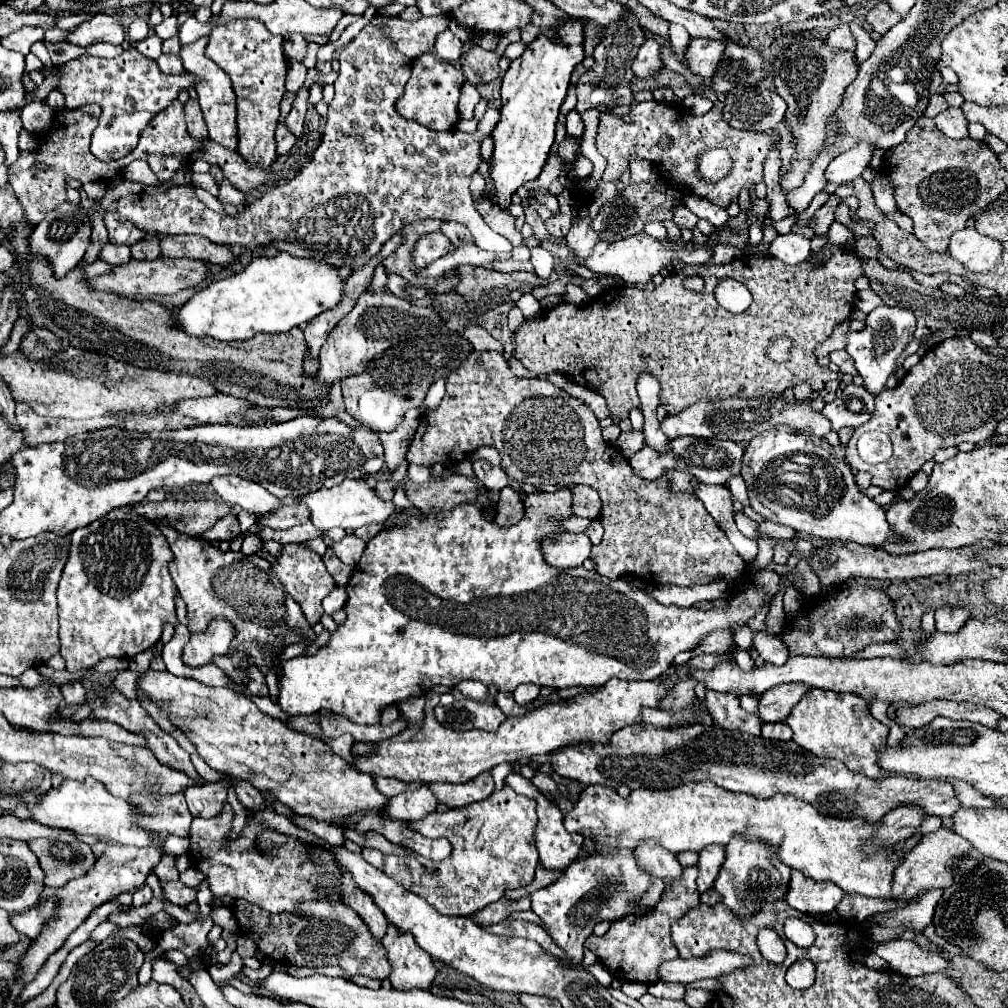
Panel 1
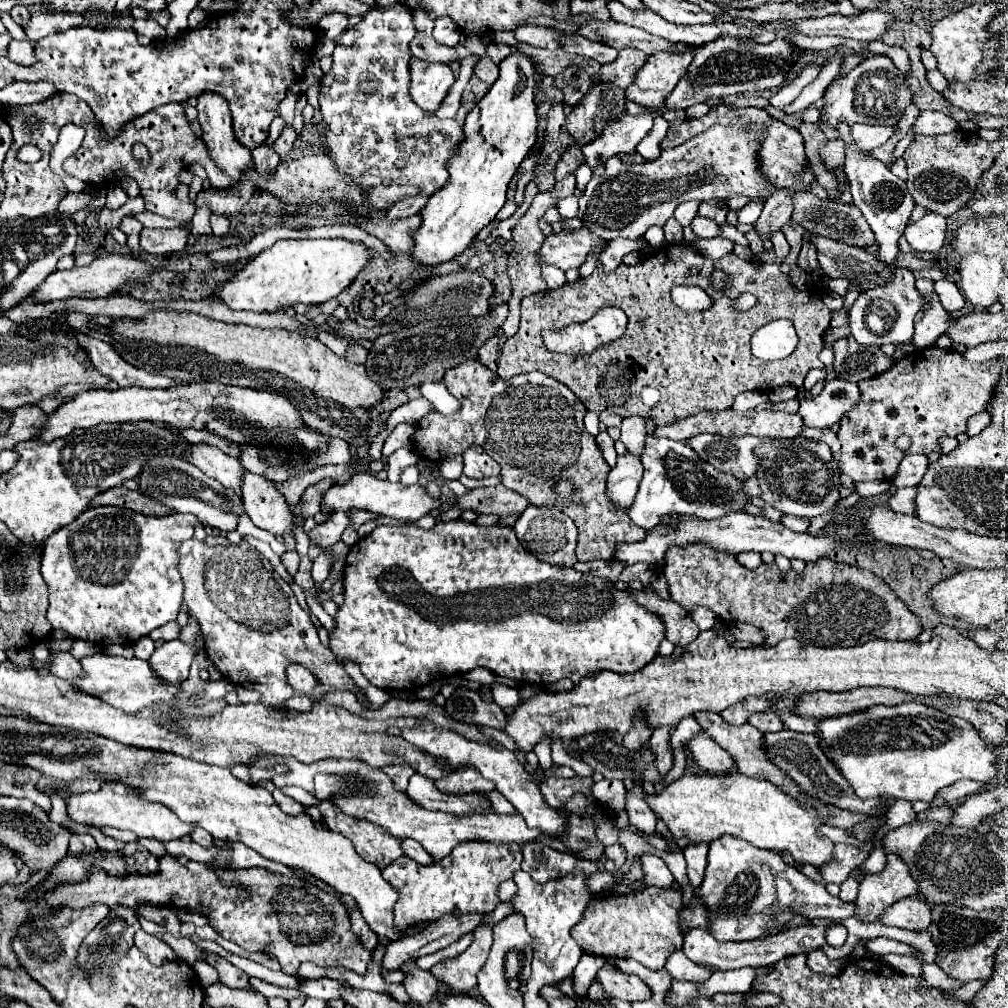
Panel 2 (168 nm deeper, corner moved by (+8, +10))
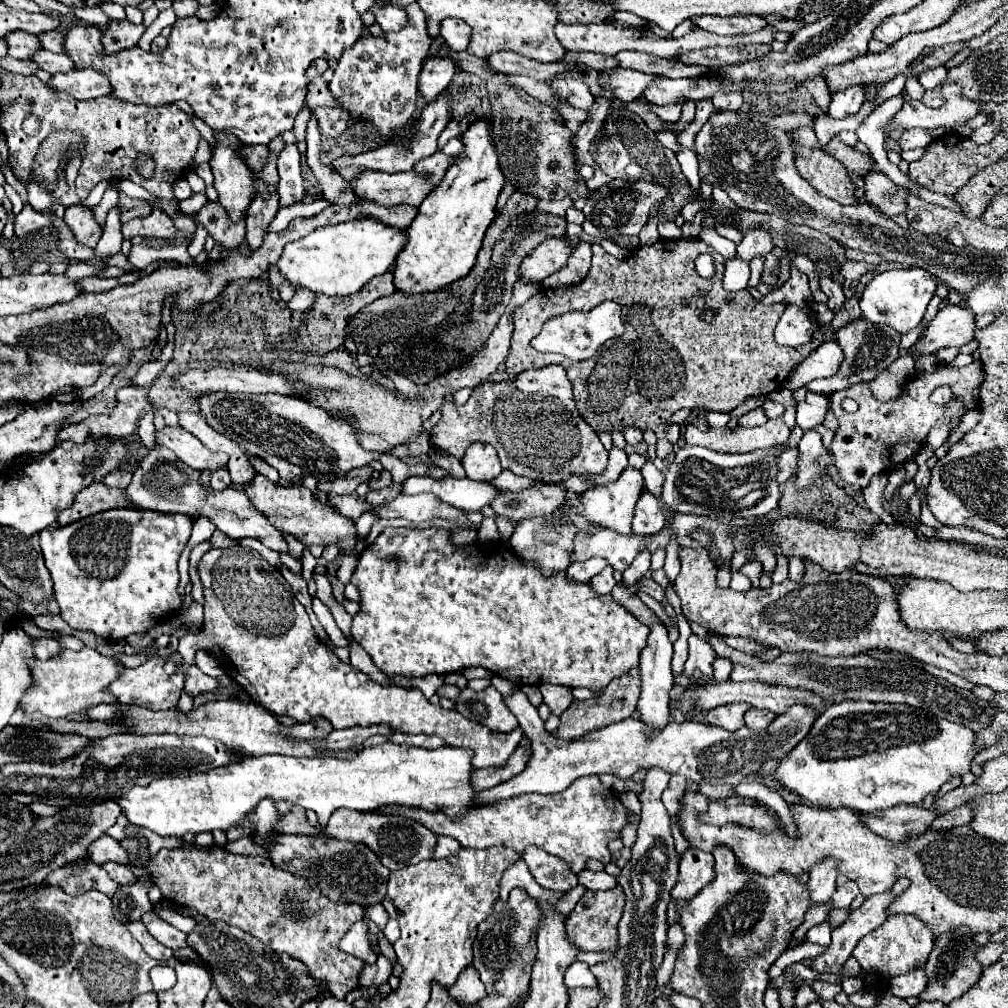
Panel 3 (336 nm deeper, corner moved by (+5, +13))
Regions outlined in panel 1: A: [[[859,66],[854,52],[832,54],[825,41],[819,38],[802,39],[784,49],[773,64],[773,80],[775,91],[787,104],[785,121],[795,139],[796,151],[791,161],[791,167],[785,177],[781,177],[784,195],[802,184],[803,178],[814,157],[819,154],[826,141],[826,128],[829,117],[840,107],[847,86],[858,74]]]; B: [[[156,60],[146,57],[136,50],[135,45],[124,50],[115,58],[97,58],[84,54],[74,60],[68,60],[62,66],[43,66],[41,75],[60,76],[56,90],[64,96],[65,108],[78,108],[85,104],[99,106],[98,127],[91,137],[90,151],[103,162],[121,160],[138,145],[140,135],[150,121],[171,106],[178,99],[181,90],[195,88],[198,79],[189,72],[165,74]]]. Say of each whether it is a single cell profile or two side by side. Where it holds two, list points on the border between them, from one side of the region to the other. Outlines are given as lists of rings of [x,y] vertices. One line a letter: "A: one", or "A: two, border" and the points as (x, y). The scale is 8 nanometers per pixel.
A: one
B: one

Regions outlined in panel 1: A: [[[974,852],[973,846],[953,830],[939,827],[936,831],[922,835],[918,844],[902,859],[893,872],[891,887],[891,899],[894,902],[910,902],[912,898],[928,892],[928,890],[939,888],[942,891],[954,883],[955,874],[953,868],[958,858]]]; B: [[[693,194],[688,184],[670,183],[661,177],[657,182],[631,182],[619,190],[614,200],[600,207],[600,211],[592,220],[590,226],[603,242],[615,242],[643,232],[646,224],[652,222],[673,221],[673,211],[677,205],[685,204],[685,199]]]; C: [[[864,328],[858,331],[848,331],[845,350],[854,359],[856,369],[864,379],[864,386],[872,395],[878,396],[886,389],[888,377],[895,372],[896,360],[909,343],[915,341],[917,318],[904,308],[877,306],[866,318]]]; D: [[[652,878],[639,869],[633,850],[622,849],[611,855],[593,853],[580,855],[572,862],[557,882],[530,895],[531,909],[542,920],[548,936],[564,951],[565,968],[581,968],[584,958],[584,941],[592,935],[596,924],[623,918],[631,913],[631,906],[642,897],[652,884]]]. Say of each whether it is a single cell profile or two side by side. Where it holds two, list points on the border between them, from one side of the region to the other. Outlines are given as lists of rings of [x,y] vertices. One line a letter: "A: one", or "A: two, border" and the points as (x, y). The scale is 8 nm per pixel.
A: one
B: one
C: one
D: one

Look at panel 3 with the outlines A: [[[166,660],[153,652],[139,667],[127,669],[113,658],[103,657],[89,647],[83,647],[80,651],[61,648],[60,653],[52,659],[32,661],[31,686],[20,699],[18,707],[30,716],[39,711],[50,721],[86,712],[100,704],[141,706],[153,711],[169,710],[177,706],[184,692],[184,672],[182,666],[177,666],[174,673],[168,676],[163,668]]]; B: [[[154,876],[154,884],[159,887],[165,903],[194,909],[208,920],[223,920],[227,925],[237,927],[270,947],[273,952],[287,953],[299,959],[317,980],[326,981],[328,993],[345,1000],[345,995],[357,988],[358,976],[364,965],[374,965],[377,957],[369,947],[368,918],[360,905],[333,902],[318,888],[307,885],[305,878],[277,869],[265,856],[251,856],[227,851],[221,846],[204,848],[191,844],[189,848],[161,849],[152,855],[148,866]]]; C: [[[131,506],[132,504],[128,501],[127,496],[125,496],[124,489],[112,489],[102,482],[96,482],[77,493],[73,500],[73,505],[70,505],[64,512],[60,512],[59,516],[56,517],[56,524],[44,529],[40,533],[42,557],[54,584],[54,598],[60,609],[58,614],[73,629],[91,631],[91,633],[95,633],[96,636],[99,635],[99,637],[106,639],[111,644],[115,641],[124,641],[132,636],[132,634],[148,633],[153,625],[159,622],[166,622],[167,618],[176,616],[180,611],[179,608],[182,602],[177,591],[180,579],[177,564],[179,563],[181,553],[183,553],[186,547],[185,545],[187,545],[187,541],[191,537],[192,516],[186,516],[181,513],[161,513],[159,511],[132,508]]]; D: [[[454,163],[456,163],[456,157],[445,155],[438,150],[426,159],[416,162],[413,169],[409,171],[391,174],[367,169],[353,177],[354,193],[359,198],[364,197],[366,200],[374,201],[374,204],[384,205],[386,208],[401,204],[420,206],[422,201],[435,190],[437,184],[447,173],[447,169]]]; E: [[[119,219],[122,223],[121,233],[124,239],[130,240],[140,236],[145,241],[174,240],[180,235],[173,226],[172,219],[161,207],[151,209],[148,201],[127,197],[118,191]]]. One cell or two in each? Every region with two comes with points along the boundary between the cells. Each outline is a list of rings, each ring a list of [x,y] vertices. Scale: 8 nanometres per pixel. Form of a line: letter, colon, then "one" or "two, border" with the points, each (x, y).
A: two, border (123, 667), (119, 675), (104, 689), (114, 696), (114, 703)
B: two, border (364, 918), (357, 920), (338, 943), (342, 950), (360, 959), (364, 964)
C: two, border (130, 507), (108, 508), (68, 524), (55, 525)
D: two, border (413, 170), (421, 172), (436, 184)
E: two, border (151, 209), (145, 215), (135, 216), (131, 220), (122, 223)

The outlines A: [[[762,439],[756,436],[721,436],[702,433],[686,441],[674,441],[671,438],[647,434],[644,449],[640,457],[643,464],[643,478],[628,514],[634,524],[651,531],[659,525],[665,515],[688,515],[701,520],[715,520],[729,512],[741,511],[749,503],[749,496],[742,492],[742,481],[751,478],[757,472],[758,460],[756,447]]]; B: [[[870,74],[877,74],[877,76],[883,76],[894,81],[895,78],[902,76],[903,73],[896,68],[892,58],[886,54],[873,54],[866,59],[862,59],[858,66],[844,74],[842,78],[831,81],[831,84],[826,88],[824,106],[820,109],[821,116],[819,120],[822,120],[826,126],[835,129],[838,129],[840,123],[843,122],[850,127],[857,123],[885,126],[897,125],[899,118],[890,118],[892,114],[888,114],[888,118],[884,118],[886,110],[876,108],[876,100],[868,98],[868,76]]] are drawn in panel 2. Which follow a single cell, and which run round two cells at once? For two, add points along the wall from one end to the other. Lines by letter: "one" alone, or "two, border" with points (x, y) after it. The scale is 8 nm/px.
A: two, border (685, 441), (702, 459), (721, 472), (733, 474), (741, 481)
B: one

